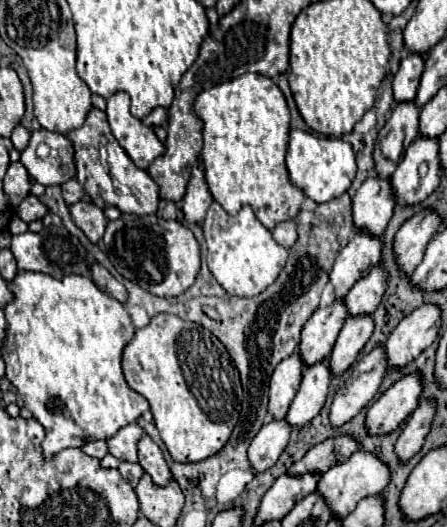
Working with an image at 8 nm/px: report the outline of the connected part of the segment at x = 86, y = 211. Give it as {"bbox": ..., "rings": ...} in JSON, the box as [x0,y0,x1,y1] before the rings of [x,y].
{"bbox":[69,202,107,242],"rings":[[[77,202],[69,206],[73,222],[85,232],[85,236],[91,242],[99,242],[105,234],[105,226],[107,226],[107,218],[103,214],[103,210],[99,206],[95,206],[93,202]]]}

